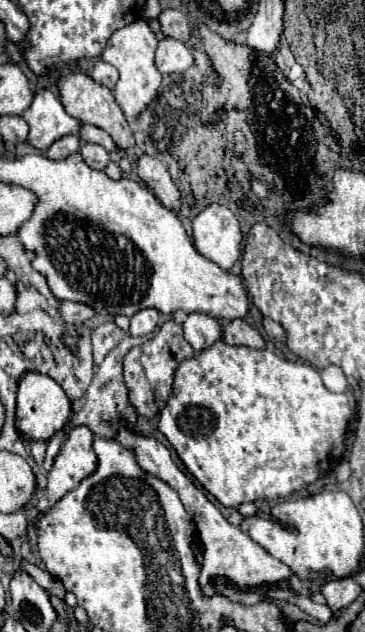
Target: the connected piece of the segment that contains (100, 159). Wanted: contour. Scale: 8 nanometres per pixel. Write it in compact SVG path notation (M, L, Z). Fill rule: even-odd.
M84 144L80 148L80 154L86 160L86 164L94 170L104 170L110 164L110 154L98 144Z

